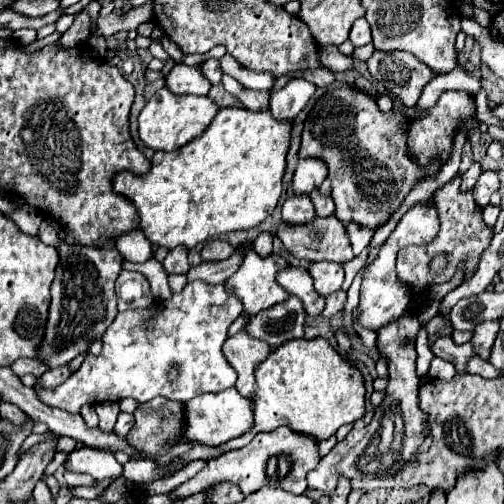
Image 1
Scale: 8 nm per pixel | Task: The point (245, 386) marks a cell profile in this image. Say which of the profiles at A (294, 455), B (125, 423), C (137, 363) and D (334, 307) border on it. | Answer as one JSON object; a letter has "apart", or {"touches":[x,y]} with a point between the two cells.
{"A":"apart","B":"apart","C":{"touches":[229,363]},"D":"apart"}

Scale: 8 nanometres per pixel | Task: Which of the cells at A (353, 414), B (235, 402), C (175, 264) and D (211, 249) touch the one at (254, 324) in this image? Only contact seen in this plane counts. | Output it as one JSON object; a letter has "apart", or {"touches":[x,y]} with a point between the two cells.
{"A":{"touches":[289,340]},"B":"apart","C":"apart","D":"apart"}

